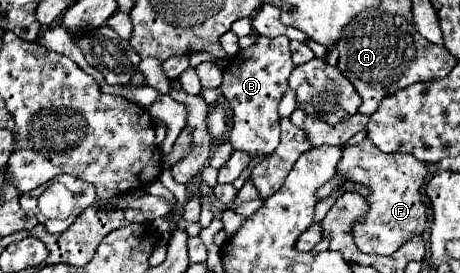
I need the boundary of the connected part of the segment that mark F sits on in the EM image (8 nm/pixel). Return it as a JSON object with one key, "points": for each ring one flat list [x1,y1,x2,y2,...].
{"points":[[365,138,357,146,343,148,337,172,341,172,345,180,361,182,371,188,371,196,367,198,369,214,361,222,355,222,353,226,355,244,365,254,389,256,413,234,421,234,425,230,427,206,423,202,421,186,427,176,427,166,413,154,399,154,399,152,387,154,381,152,369,138]]}

